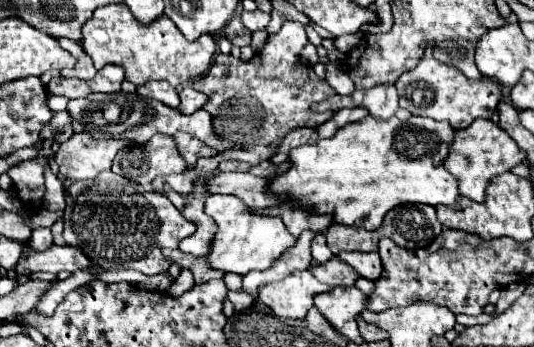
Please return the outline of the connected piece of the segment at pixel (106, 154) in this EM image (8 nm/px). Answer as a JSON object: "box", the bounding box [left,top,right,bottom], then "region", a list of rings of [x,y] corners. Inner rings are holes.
{"box":[54,132,130,180],"region":[[[78,132],[60,144],[54,160],[66,178],[92,180],[102,170],[110,170],[116,152],[128,144],[130,140],[96,140],[88,132]]]}

